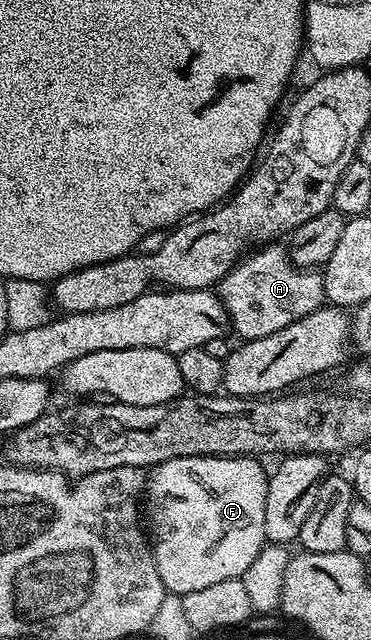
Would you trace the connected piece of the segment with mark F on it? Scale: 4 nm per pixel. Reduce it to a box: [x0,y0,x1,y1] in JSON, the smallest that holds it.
[143,457,269,596]

